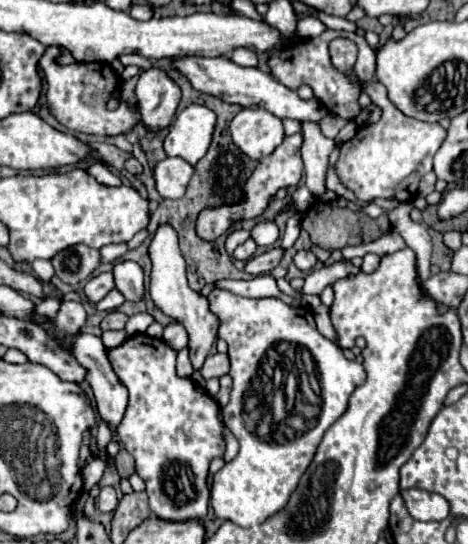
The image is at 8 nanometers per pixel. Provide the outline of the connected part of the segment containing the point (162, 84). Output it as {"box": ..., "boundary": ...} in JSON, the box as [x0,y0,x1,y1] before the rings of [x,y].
{"box":[136,68,180,130],"boundary":[[[148,68],[140,72],[136,84],[138,108],[142,114],[142,124],[150,130],[166,128],[180,102],[180,86],[160,68]]]}

